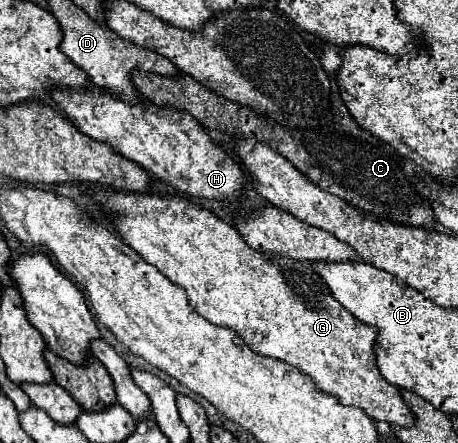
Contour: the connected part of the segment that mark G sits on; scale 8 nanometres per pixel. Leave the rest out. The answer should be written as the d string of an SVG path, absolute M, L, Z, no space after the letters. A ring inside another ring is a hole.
M98 190L94 200L102 206L114 208L114 214L118 216L114 226L122 234L124 242L132 246L148 264L156 266L166 278L170 278L170 282L176 282L180 288L184 288L190 306L202 318L218 326L232 328L254 352L288 362L306 374L320 392L338 398L338 402L346 406L362 408L372 420L388 422L392 426L414 426L414 414L402 400L400 390L388 384L376 366L376 328L358 322L342 304L338 304L330 288L312 266L292 258L252 250L234 226L226 224L210 210L196 208L186 198L160 198Z

